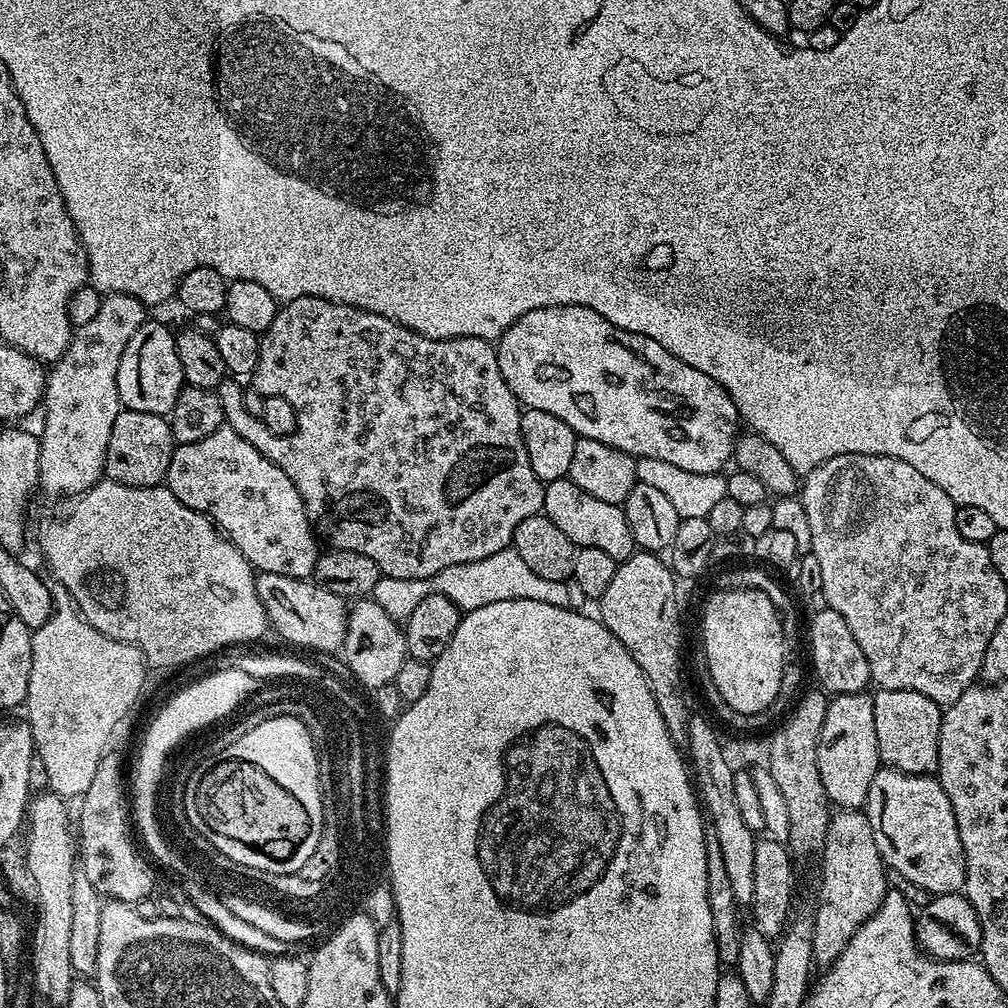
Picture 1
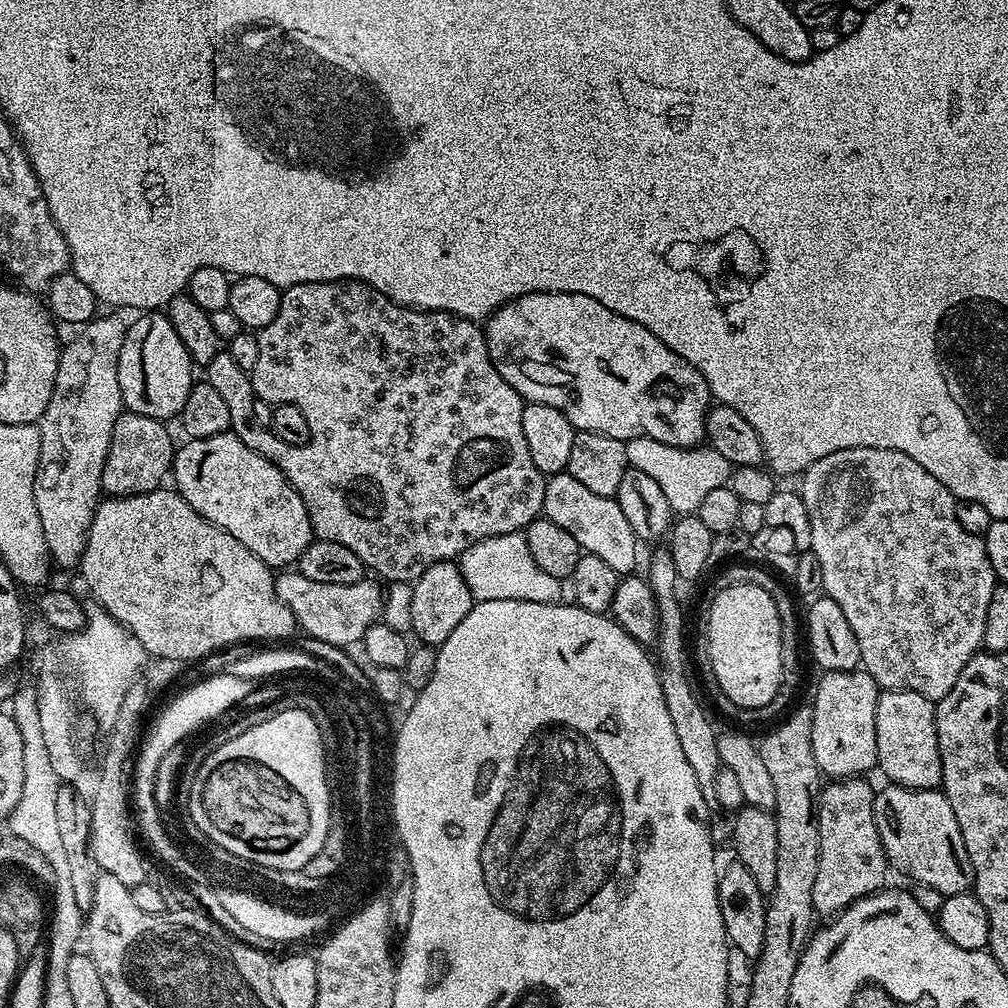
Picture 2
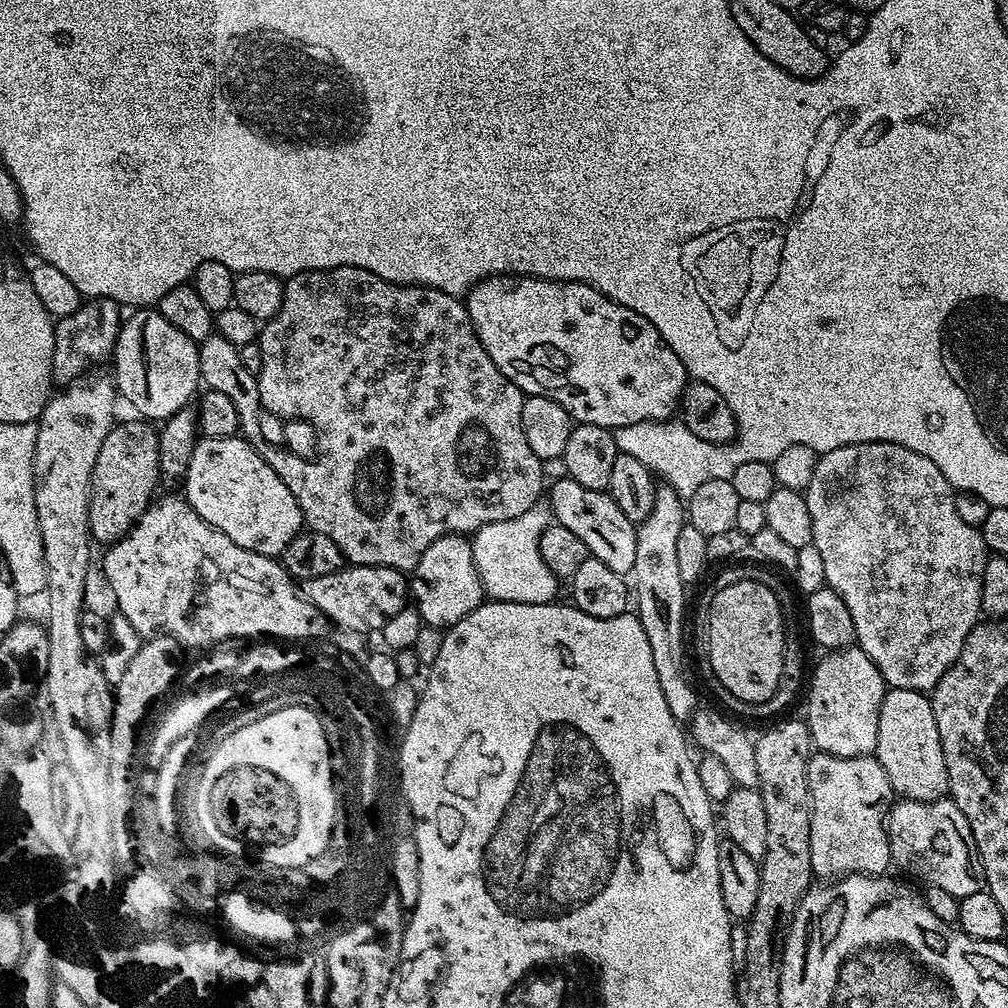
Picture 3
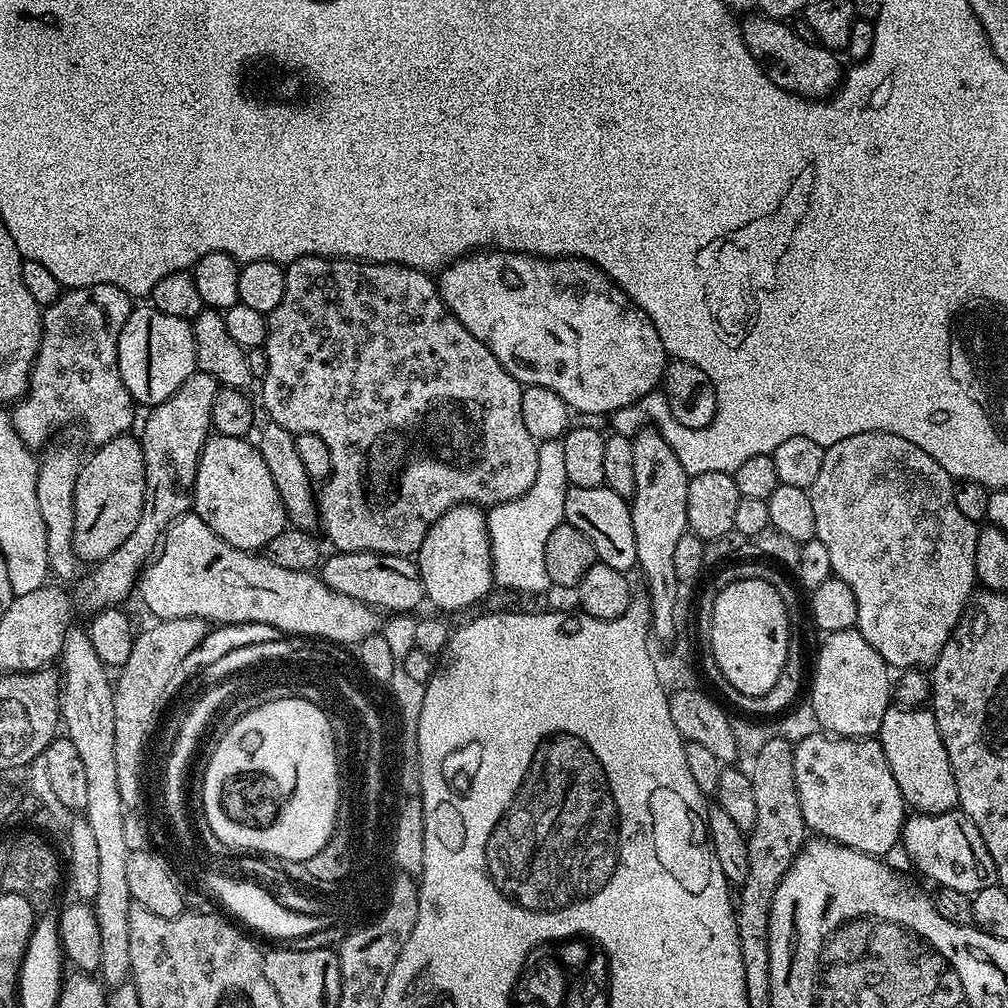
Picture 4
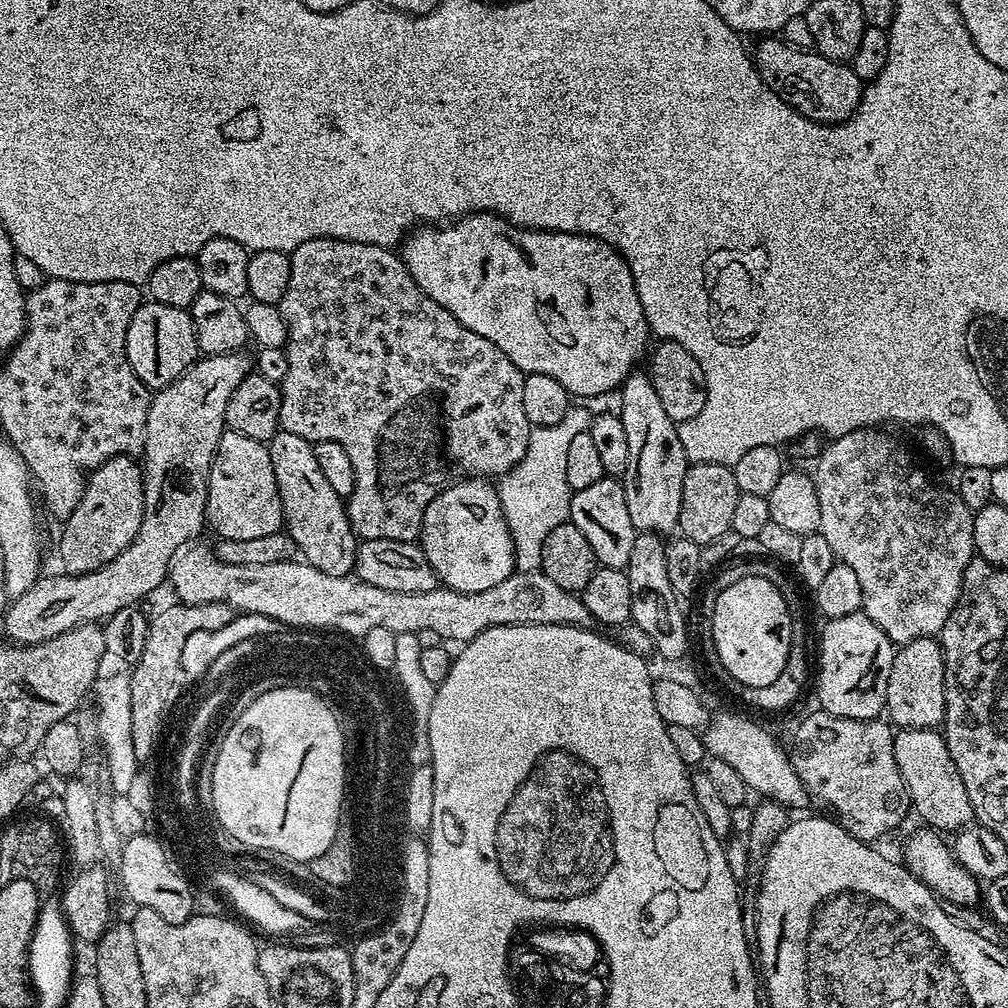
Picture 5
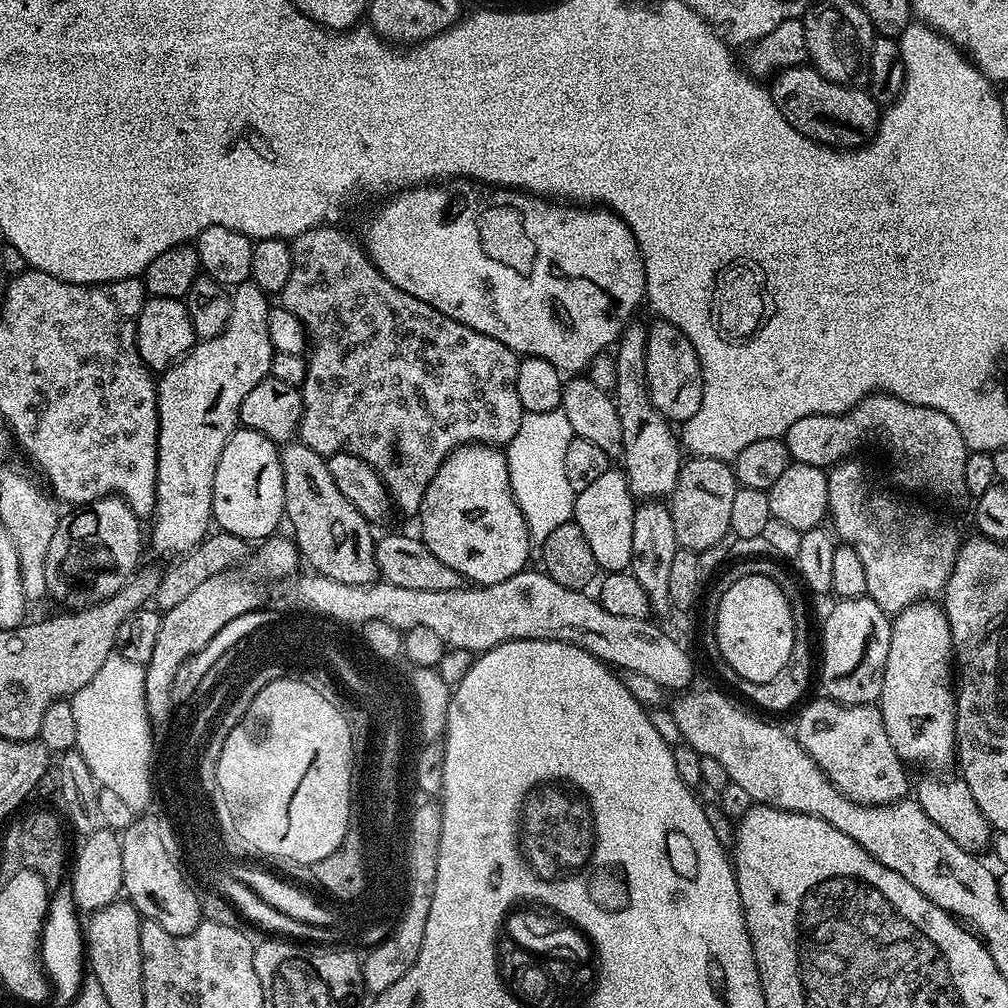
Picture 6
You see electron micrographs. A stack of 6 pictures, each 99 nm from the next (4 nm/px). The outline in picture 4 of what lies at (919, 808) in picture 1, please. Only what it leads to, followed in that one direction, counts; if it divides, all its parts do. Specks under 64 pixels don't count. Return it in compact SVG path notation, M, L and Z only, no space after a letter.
M957 810L933 816L909 815L904 821L903 848L922 875L929 876L934 883L952 892L971 894L997 883L994 858L990 858L990 850L986 850L986 842L982 842L978 826L974 826L965 812Z

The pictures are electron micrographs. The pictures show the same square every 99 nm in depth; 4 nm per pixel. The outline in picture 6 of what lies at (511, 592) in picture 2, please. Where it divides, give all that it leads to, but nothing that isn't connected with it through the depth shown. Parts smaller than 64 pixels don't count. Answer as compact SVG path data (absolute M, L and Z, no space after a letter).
M557 410L546 414L525 412L518 426L518 434L506 446L508 462L508 481L512 487L512 497L522 510L522 518L528 527L528 538L533 545L542 546L558 526L569 523L574 516L574 496L566 490L564 482L564 445L566 443L566 425L563 411Z

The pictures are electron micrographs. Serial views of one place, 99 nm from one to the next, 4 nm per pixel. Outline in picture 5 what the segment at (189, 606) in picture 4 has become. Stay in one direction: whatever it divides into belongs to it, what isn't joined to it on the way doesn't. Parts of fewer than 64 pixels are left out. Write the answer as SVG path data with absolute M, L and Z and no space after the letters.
M196 547L181 551L172 561L170 585L179 603L226 604L237 613L267 616L269 621L277 620L277 625L293 629L335 630L345 637L362 638L366 630L386 626L386 630L395 634L419 635L422 630L431 630L437 639L465 644L482 630L496 625L589 627L593 621L579 595L562 590L539 570L515 571L510 578L484 591L468 593L437 586L420 594L403 594L402 591L378 590L378 586L347 576L330 577L305 562L296 564L295 559L262 566L228 565L211 547Z

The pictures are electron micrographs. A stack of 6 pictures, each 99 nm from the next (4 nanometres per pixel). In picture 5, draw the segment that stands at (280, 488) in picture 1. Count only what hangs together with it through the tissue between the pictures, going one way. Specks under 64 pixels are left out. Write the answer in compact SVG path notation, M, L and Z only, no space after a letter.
M227 430L220 435L212 468L208 471L206 524L217 532L220 540L259 538L281 531L283 506L267 443Z

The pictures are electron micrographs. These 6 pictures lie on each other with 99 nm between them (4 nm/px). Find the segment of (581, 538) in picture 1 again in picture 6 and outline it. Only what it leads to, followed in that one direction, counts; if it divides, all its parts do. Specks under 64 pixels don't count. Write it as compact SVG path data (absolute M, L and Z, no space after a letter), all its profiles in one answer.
M609 470L591 486L586 486L586 490L575 493L574 523L580 527L582 534L586 534L586 542L590 542L590 550L594 550L596 563L605 573L621 571L619 560L628 562L631 558L633 504L634 497L628 488L628 478L620 470Z

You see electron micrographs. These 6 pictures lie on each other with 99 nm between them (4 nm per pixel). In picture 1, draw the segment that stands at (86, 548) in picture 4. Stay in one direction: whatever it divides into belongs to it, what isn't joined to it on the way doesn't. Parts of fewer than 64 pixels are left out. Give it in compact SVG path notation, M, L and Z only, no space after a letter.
M124 408L118 418L114 418L114 430L110 430L110 446L106 446L104 476L135 488L155 488L163 485L168 479L173 447L172 425L165 417Z

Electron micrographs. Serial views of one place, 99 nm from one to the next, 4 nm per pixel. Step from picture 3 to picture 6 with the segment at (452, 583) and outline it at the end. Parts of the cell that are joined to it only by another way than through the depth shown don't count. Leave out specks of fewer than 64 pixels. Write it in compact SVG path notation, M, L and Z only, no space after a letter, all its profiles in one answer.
M473 444L468 447L457 448L446 460L446 473L452 480L470 479L484 480L480 492L436 492L429 490L422 498L422 506L418 513L420 520L419 539L424 545L450 570L454 570L465 581L476 586L489 585L506 581L511 576L525 571L528 560L528 548L530 541L528 538L528 527L522 518L522 510L512 497L512 487L508 481L508 462L505 453L499 447L487 444Z

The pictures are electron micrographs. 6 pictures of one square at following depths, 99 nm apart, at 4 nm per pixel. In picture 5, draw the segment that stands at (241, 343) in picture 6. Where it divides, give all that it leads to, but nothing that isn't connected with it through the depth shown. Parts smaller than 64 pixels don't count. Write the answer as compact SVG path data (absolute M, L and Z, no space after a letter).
M239 351L225 356L204 356L197 359L196 363L191 364L179 378L170 382L170 386L159 389L152 396L152 405L148 408L146 418L142 453L144 517L142 526L138 526L138 534L134 534L134 542L130 542L130 546L126 546L126 550L118 554L118 558L114 558L106 566L93 572L81 576L41 575L40 579L34 582L34 586L30 586L26 594L15 597L3 613L4 632L8 635L5 637L11 643L21 646L41 644L50 638L58 638L58 634L66 634L66 630L76 628L80 624L103 622L118 610L144 602L140 600L146 599L163 580L165 583L169 579L172 561L176 559L181 549L195 541L192 539L200 531L205 531L208 471L212 468L212 459L216 456L220 435L226 431L224 419L230 396L250 374L250 360L244 355L243 351Z

